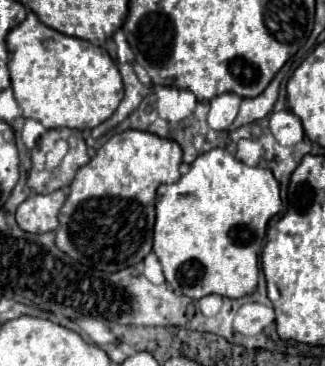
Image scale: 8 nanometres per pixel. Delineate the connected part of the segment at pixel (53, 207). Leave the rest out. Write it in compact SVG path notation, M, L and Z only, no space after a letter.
M62 190L52 194L32 194L16 210L16 222L24 232L44 234L58 228L58 212L66 196Z

